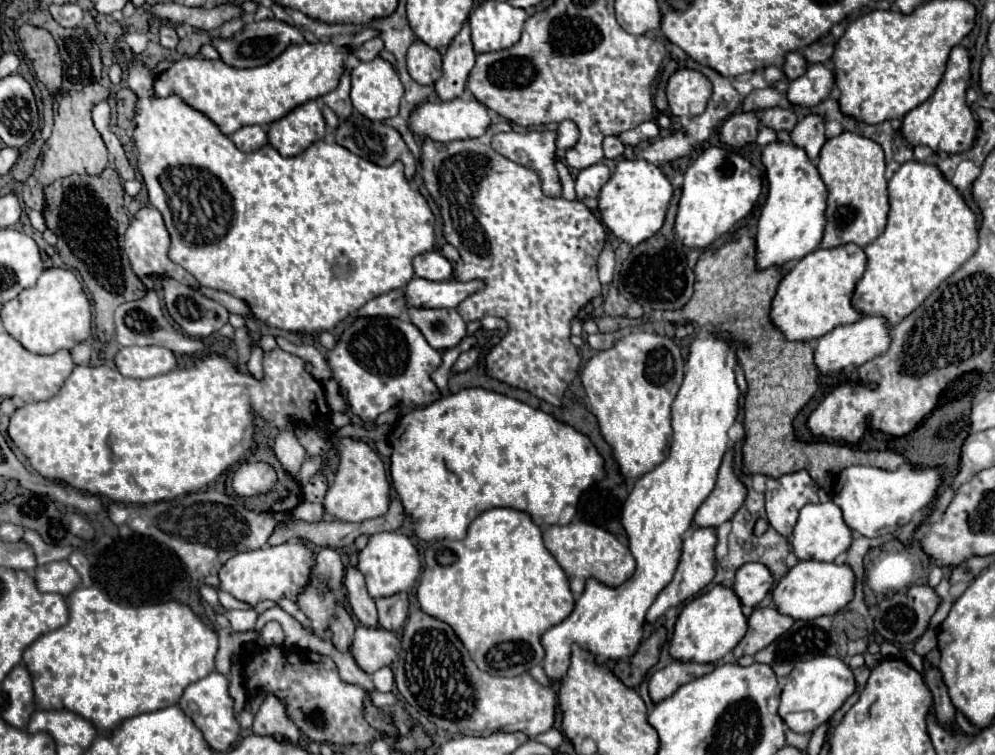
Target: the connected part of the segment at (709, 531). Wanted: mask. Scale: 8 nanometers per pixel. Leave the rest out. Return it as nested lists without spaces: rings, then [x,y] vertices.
[[[694,525],[688,535],[684,537],[684,545],[682,545],[682,557],[680,557],[680,563],[678,563],[678,569],[674,573],[674,579],[660,591],[658,599],[652,603],[652,607],[648,609],[648,615],[646,619],[650,623],[654,623],[658,617],[662,617],[666,613],[666,609],[670,607],[676,607],[680,603],[684,603],[686,599],[694,597],[700,589],[704,589],[712,579],[714,579],[714,573],[716,573],[716,543],[718,543],[718,537],[716,537],[716,527],[698,527]]]

